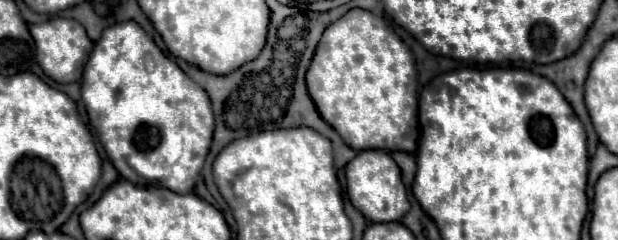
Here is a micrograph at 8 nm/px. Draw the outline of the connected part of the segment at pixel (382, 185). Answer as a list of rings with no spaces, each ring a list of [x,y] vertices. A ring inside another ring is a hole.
[[[362,150],[346,164],[346,190],[352,206],[370,222],[396,222],[410,210],[400,168],[382,150]]]

